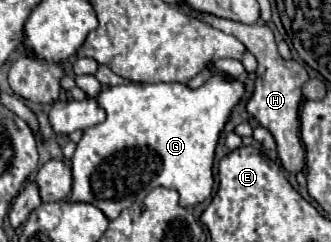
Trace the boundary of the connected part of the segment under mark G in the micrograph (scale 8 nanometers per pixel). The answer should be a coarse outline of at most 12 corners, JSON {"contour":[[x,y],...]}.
{"contour":[[212,73],[122,83],[72,157],[70,201],[116,219],[134,197],[208,199],[246,87]]}

